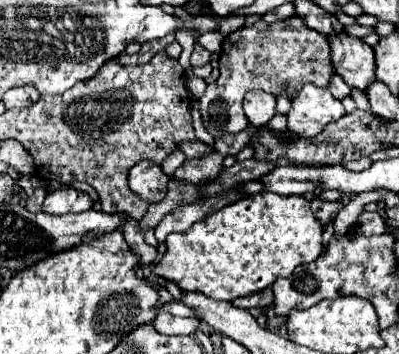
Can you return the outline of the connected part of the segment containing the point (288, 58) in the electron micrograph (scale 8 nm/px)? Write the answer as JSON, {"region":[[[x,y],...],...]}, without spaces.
{"region":[[[300,16],[274,24],[258,20],[228,34],[220,52],[220,76],[216,82],[208,84],[206,92],[200,96],[200,112],[206,130],[212,136],[244,130],[248,126],[248,118],[242,110],[242,100],[248,90],[266,90],[276,96],[286,92],[290,98],[296,98],[308,82],[328,88],[334,74],[330,52],[328,38],[310,30]]]}

